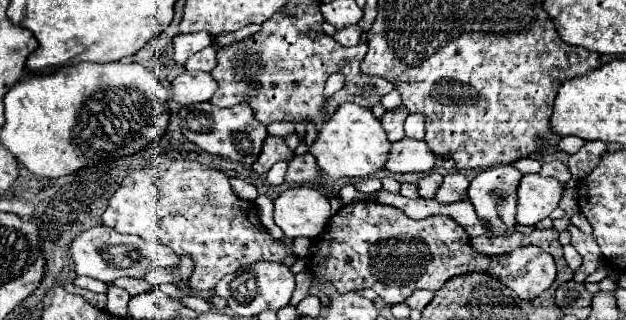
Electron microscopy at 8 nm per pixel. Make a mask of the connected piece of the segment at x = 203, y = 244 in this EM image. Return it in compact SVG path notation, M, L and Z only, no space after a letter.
M157 157L153 165L129 173L123 185L109 199L109 205L103 213L103 223L115 229L117 233L129 233L145 241L163 243L171 247L177 255L185 255L185 253L191 255L195 261L195 271L189 279L189 285L201 291L213 289L217 281L221 281L229 273L235 273L239 267L245 267L257 261L283 261L287 255L291 255L291 239L285 239L285 241L271 239L271 235L265 231L265 227L261 227L257 219L255 205L239 199L233 193L225 173L215 171L207 165L201 165L197 161Z

